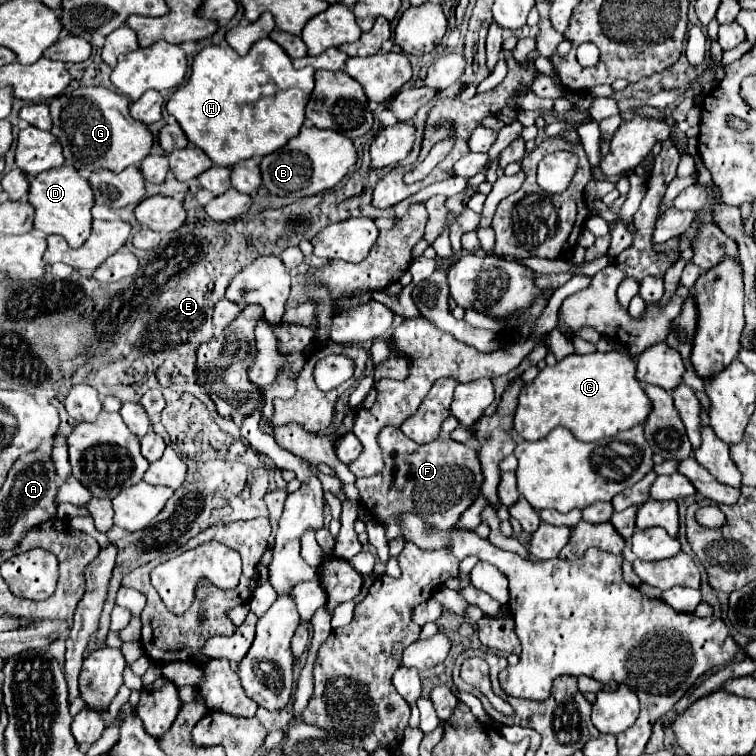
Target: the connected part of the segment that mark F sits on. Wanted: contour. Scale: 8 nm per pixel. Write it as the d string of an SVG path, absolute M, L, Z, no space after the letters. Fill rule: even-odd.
M384 427L378 433L378 445L382 449L384 469L378 475L372 475L372 477L366 477L366 479L356 479L356 487L358 487L358 493L360 493L360 507L370 511L370 517L384 527L386 539L388 541L398 537L404 539L399 526L399 519L400 515L406 513L406 511L418 515L424 523L428 523L436 531L452 529L456 525L456 519L460 519L460 515L474 501L474 497L480 491L480 485L484 481L480 461L478 461L478 453L474 449L462 445L462 443L452 441L450 437L440 437L432 443L426 443L426 445L412 443L412 439L408 439L396 427Z

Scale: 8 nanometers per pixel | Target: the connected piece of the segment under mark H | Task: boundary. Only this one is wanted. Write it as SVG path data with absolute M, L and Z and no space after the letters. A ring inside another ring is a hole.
M268 37L256 41L244 57L240 57L232 47L210 45L196 53L192 61L190 79L172 93L166 103L166 111L180 123L190 143L202 149L216 165L232 167L232 163L238 163L240 159L264 157L284 147L290 137L298 135L304 123L304 109L312 89L314 69L294 69L290 57L284 55L284 49Z

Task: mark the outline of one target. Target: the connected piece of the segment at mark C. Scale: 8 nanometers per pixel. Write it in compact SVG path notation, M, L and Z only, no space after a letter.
M624 347L608 353L574 353L554 367L544 367L518 395L514 431L526 441L536 441L562 425L580 441L598 441L644 423L652 405L644 397L634 369L636 365Z

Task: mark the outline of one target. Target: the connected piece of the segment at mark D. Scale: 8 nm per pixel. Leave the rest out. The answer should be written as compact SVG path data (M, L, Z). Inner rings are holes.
M62 165L60 169L48 169L36 175L28 189L28 201L36 209L34 229L46 235L62 235L72 247L80 247L88 239L92 223L90 207L94 205L94 195L88 181L82 179L72 165Z

